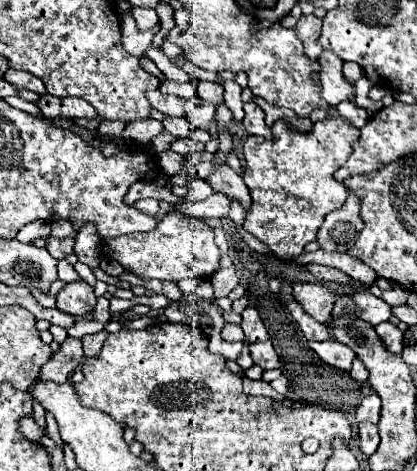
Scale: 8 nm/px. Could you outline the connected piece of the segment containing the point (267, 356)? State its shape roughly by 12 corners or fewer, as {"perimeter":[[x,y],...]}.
{"perimeter":[[272,341],[252,343],[250,353],[262,369],[280,367]]}

